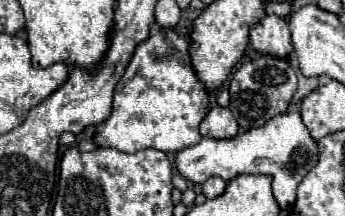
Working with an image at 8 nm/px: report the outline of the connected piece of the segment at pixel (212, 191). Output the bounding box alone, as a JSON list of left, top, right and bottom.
[202,177,226,199]

